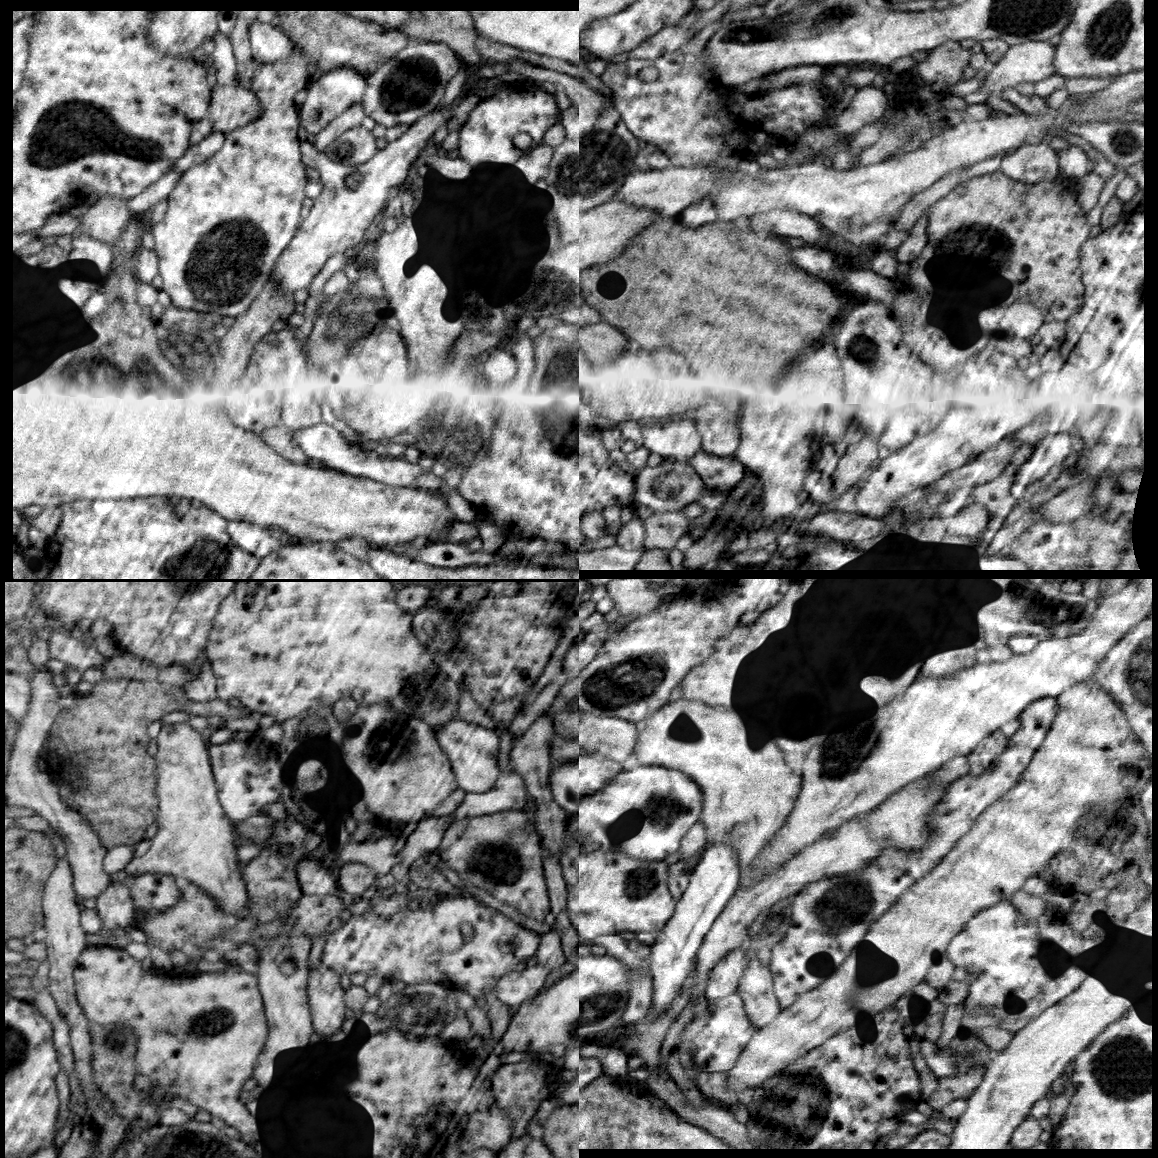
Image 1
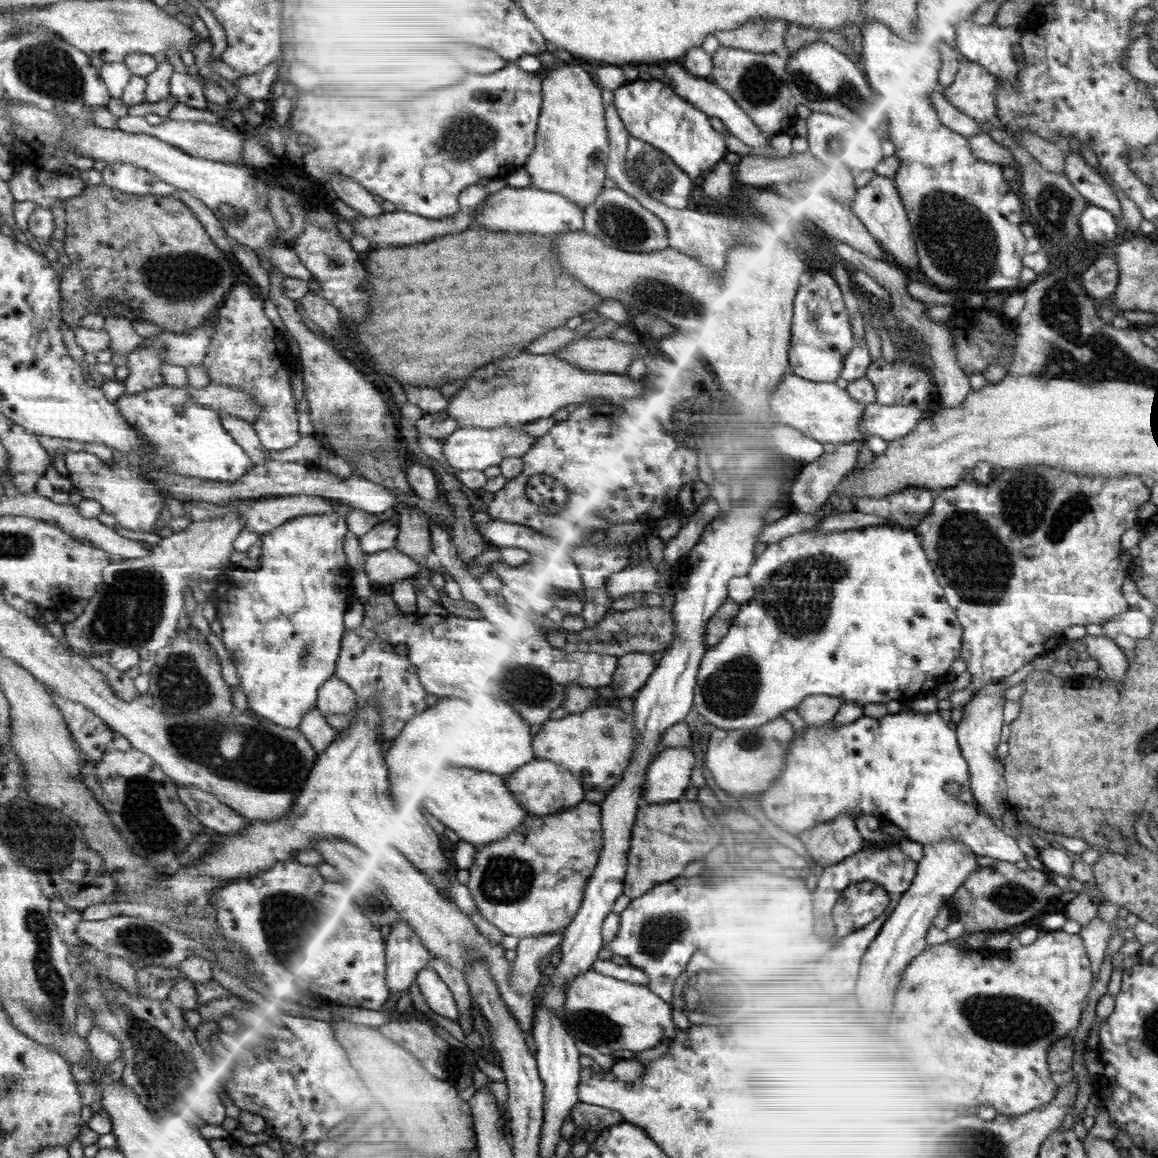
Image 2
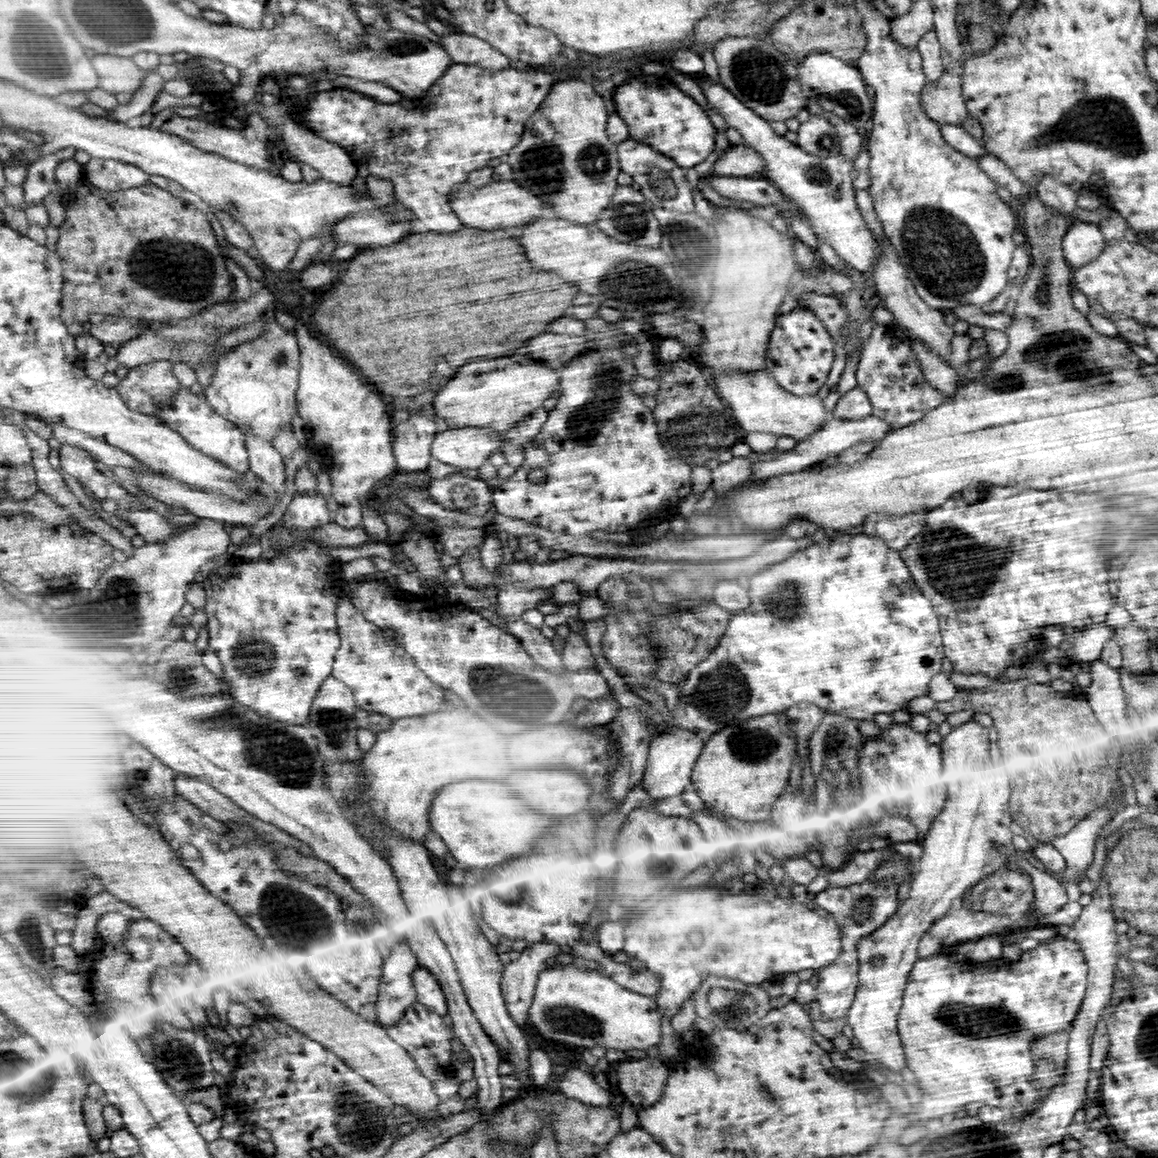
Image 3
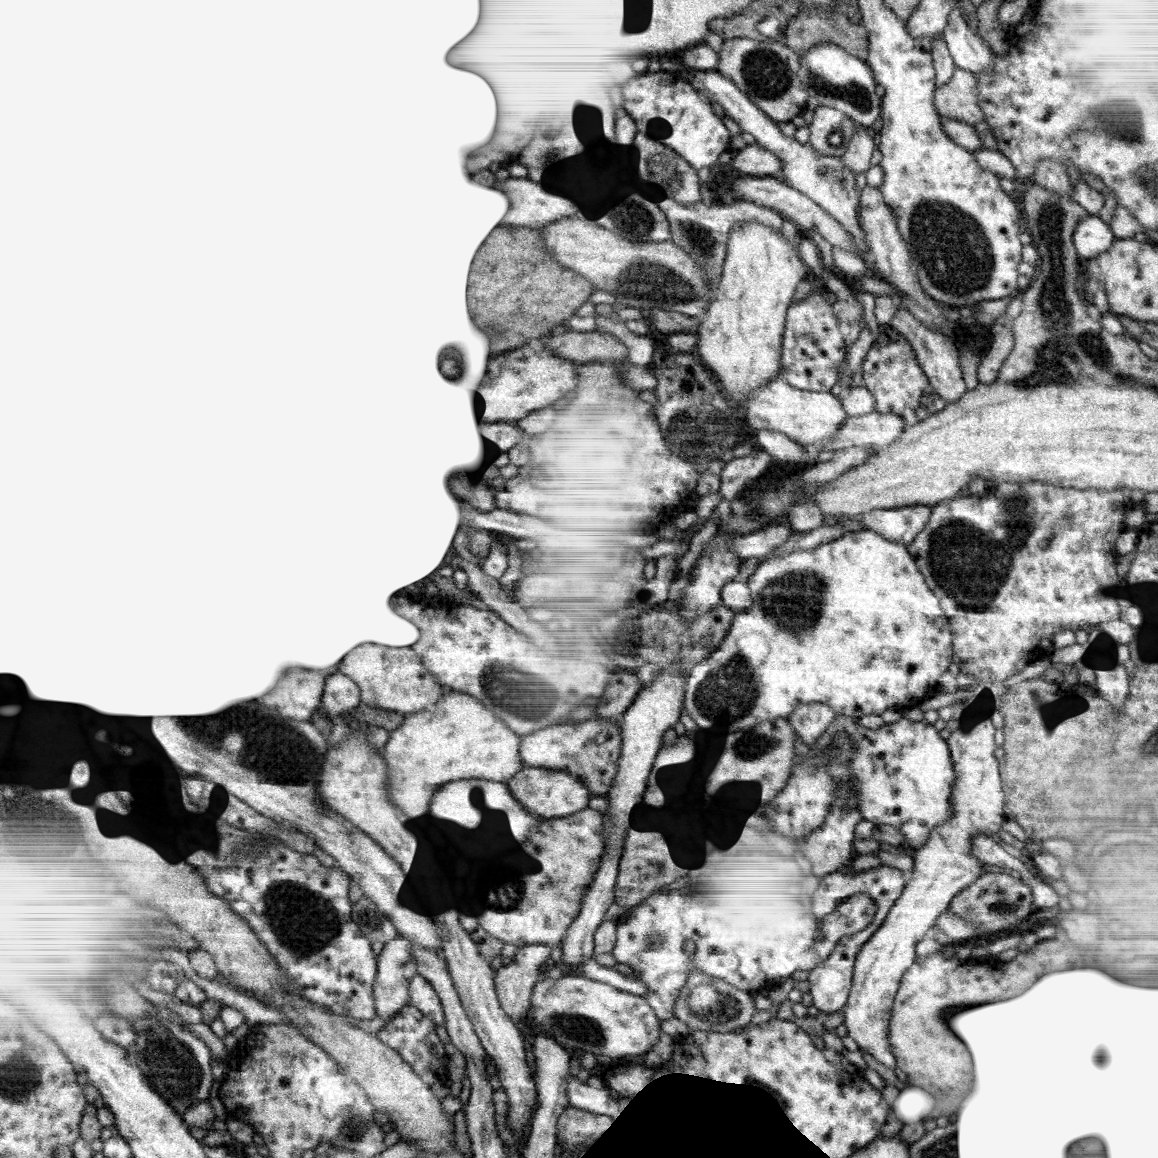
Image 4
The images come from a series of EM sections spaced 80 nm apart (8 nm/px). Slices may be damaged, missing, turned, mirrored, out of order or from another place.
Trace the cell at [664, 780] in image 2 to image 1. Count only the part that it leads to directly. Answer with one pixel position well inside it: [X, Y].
[472, 750]

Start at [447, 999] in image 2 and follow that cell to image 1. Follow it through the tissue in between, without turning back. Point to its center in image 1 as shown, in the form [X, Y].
[721, 980]

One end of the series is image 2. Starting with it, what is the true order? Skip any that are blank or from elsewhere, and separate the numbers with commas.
2, 4, 3, 1

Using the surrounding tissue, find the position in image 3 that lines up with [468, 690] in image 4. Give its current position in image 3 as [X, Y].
[461, 692]

